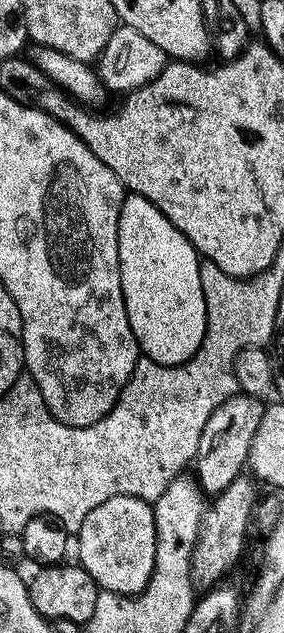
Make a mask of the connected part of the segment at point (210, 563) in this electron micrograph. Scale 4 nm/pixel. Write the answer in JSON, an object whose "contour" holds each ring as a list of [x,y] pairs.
{"contour":[[[242,476],[235,480],[235,484],[231,484],[231,488],[216,495],[206,509],[193,556],[193,581],[202,591],[208,592],[222,585],[228,579],[225,577],[246,557],[245,541],[248,540],[249,534],[251,535],[259,501],[257,489],[258,483],[252,477]]]}

